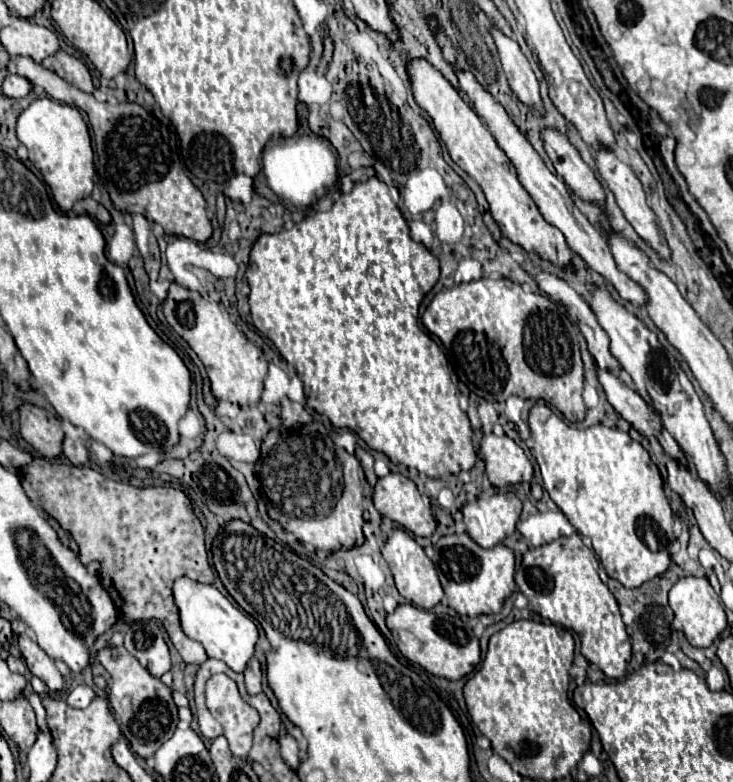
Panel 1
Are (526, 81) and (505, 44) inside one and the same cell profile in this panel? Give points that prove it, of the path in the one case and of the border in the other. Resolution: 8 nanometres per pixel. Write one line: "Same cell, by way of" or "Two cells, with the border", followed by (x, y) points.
Same cell, by way of (512, 63)

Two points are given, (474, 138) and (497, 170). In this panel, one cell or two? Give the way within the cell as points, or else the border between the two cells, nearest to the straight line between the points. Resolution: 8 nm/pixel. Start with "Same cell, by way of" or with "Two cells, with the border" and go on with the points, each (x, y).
Same cell, by way of (483, 155)

